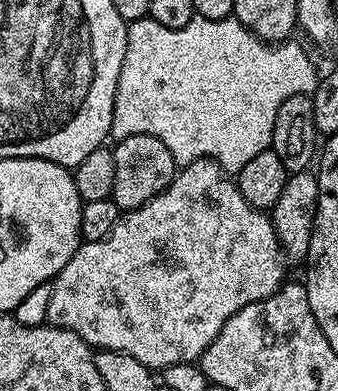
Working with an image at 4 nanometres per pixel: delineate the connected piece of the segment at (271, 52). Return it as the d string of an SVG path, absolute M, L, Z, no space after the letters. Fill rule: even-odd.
M150 18L131 21L128 24L126 58L124 59L124 66L116 91L112 136L116 140L121 140L134 134L150 134L154 138L158 138L162 142L162 146L166 146L166 150L170 150L170 154L176 159L177 165L192 164L195 160L217 160L224 167L225 172L239 174L242 166L246 166L246 162L250 162L256 155L271 149L274 122L278 118L278 110L282 106L282 102L286 102L288 98L294 98L295 96L309 95L316 90L318 75L316 76L316 68L312 65L311 58L304 53L302 45L292 43L261 40L245 24L240 23L235 18L227 20L197 18L181 28L167 28Z

